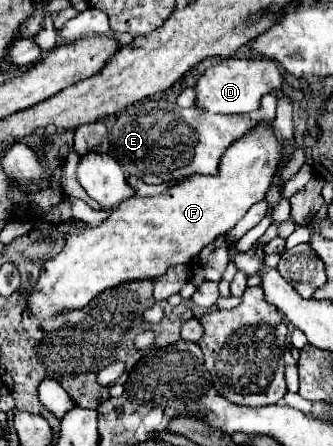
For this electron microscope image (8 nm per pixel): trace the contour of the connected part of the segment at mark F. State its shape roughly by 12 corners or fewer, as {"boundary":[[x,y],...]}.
{"boundary":[[258,123],[216,175],[72,229],[28,299],[48,319],[192,261],[266,197],[288,147]]}

